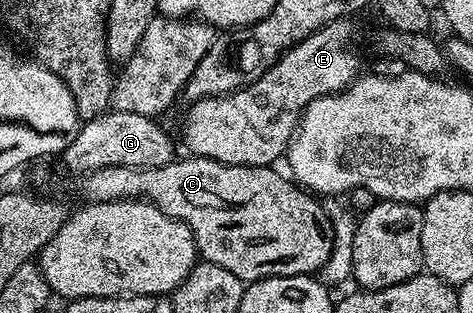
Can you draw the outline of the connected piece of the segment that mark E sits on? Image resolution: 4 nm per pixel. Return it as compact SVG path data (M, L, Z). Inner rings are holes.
M352 19L336 20L301 40L271 65L255 82L238 92L228 92L225 96L202 96L200 100L188 105L189 113L185 116L185 144L194 156L206 156L209 160L224 164L242 164L243 166L276 165L286 155L293 140L305 108L320 96L333 96L349 87L362 71L361 60L352 48Z

